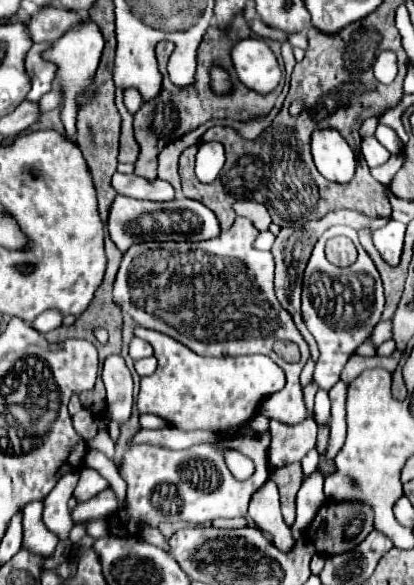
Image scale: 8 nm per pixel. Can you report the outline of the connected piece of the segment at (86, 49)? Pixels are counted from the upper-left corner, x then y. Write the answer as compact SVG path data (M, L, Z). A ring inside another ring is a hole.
M83 16L79 22L75 22L75 26L71 26L71 30L67 30L67 34L63 34L63 38L59 38L49 50L43 52L43 58L47 58L49 62L53 62L57 66L55 72L55 84L61 88L63 92L63 102L61 102L61 122L65 126L67 138L73 138L75 134L75 114L79 110L79 96L83 92L87 92L87 86L91 84L91 78L95 76L101 52L103 52L103 34L99 30L99 26L95 26L95 22L91 22L89 16Z

